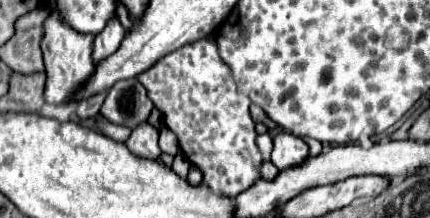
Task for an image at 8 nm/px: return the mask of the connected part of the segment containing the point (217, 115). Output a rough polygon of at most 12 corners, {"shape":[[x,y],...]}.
{"shape":[[211,39],[137,79],[217,195],[261,179],[251,101]]}

